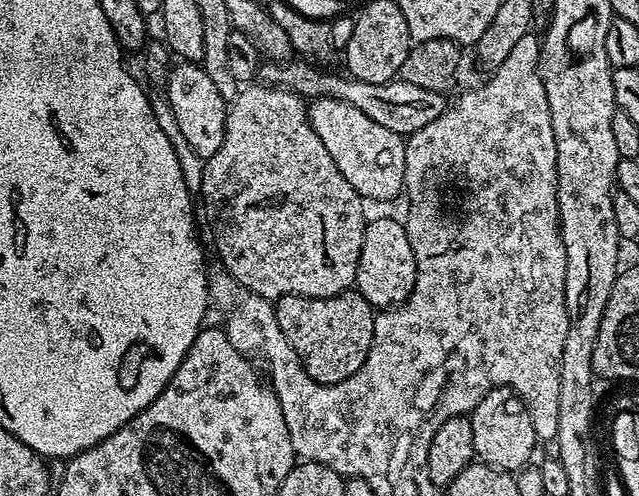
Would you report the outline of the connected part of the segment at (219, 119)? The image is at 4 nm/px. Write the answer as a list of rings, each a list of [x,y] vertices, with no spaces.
[[[177,63],[170,68],[169,83],[163,90],[175,111],[175,120],[179,122],[181,133],[186,137],[191,151],[203,159],[215,155],[223,147],[225,138],[225,120],[229,114],[223,95],[219,95],[215,83],[207,75],[200,63]]]

